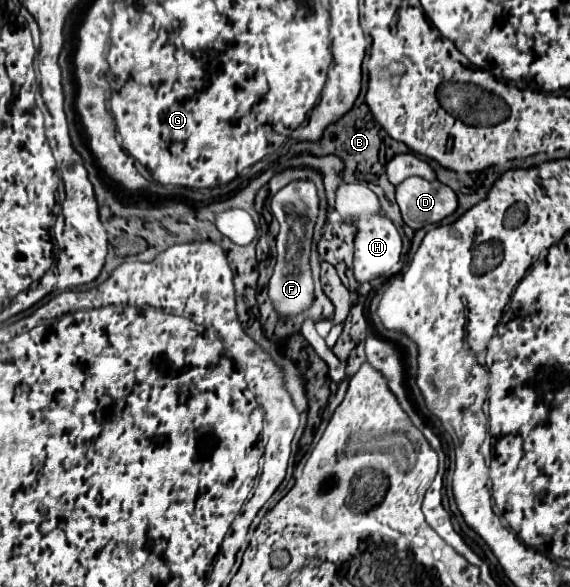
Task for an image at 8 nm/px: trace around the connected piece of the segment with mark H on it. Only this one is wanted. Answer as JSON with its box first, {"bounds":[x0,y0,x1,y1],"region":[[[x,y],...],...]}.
{"bounds":[336,183,402,283],"region":[[[342,183],[336,191],[336,211],[342,221],[356,227],[354,239],[354,275],[358,283],[368,283],[380,277],[382,271],[392,271],[400,261],[402,239],[396,225],[382,213],[380,201],[374,191],[362,183]]]}

